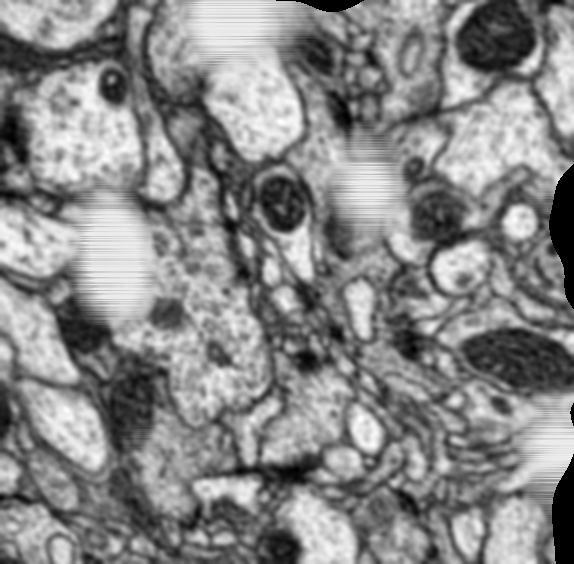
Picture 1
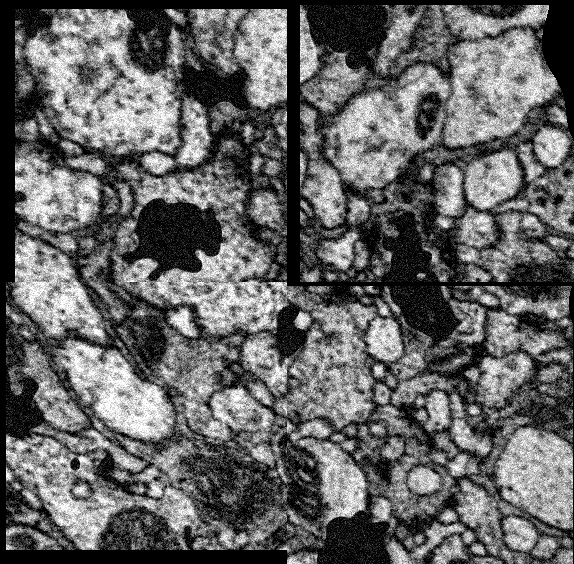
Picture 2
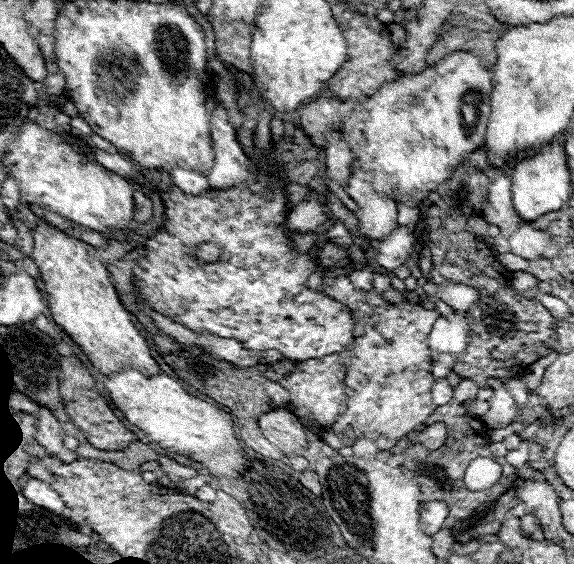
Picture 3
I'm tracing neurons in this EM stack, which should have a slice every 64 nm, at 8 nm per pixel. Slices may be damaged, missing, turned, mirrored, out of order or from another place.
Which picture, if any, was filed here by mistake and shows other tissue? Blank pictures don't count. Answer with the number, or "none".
none

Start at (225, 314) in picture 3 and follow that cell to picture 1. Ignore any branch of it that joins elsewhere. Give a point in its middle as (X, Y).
(181, 284)

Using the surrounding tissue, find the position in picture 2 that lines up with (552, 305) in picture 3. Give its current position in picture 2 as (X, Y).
(487, 302)

